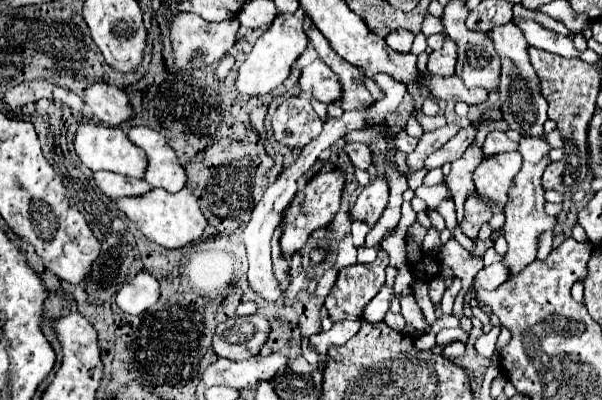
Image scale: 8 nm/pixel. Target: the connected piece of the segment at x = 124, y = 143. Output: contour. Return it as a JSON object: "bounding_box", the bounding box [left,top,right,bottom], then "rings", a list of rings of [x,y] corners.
{"bounding_box":[74,123,148,179],"rings":[[[86,123],[76,131],[74,149],[76,149],[76,155],[80,157],[80,161],[92,171],[112,171],[112,173],[120,173],[120,175],[126,175],[126,177],[142,179],[144,169],[148,167],[146,153],[140,147],[136,147],[128,139],[124,129],[120,129],[120,127],[106,127],[106,125]]]}

